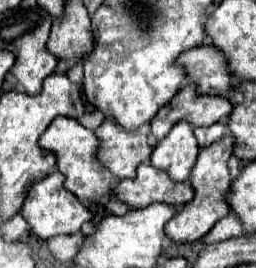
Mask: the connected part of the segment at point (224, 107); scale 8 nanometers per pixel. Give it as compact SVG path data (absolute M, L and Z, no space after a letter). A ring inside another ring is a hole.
M188 83L180 89L180 97L176 93L174 99L154 115L150 127L152 135L160 141L180 119L186 119L190 125L196 127L210 127L218 123L222 117L228 117L230 113L232 103L226 97L198 95L196 85Z

